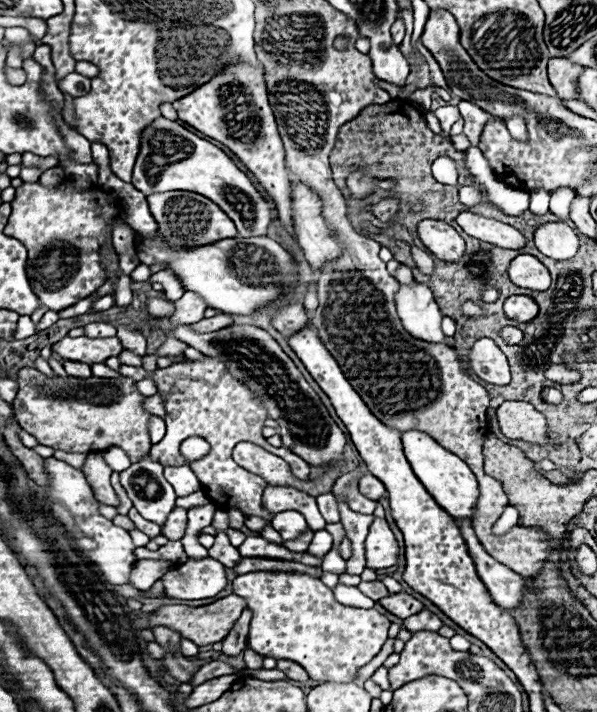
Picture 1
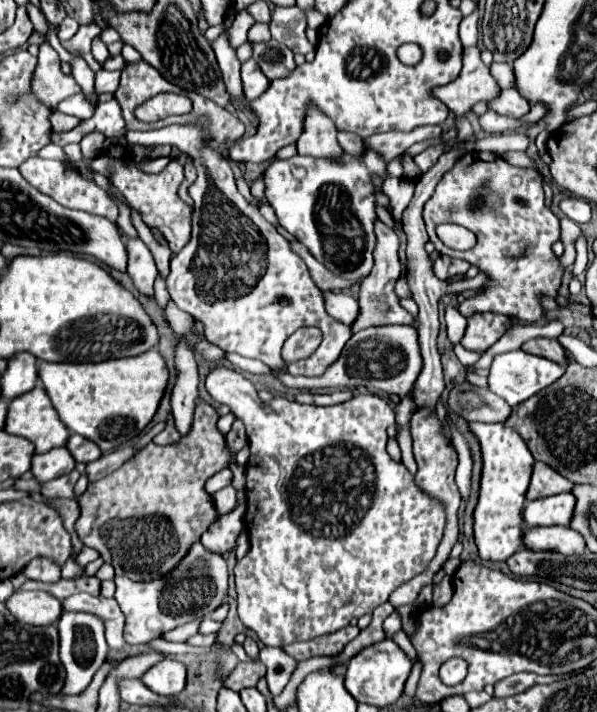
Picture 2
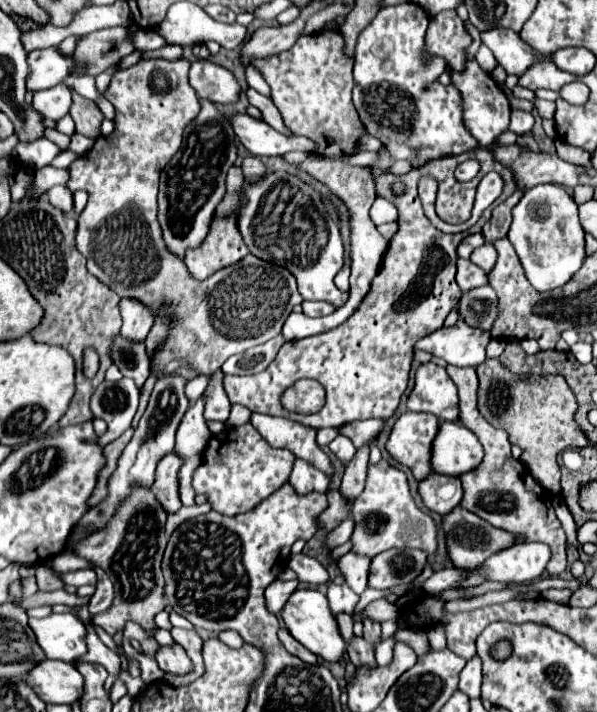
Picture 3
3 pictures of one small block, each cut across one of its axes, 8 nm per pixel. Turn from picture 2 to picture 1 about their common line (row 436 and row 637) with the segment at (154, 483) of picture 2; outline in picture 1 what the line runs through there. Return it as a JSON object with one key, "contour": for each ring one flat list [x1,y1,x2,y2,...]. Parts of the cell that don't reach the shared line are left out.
{"contour":[[230,594,226,598,220,598,220,600,204,606,180,606,180,604,176,604,176,606,162,606,156,612,150,614,148,628,166,626,166,628,176,630,182,638,192,640,198,646,208,646,208,644,220,642,220,640,224,640,228,636,228,632,234,628,236,620,240,618,244,608,246,608,246,602,240,596,236,596,236,594]]}

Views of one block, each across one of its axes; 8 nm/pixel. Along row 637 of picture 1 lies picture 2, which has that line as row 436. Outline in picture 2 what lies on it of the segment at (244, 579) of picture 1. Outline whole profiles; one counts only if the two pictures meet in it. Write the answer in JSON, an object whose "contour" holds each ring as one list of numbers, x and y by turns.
{"contour":[[216,366,208,374,206,390,216,402,230,406,230,410,236,414,236,418,240,418,246,424,246,432,248,432,248,444,250,444,250,458,246,464,248,510,246,510,244,520,246,520,250,550,246,552,244,558,240,558,236,562,234,576,236,576,236,592,238,592,238,616,244,622,244,626,254,630,266,646,284,646,284,644,292,644,298,640,312,640,316,636,336,632,336,630,348,626,352,618,360,618,364,614,374,612,374,608,388,602,388,596,398,586,402,586,404,582,412,580,416,574,426,570,426,566,434,558,436,548,442,540,444,508,436,500,428,498,414,484,414,478,406,470,406,466,394,462,390,458,390,454,386,452,386,442,388,442,386,428,390,424,394,424,394,408,390,408,390,404,384,398,380,398,376,394,358,394,358,396,350,398,348,402,342,402,336,406,324,406,324,408,298,404,284,396,274,396,270,402,262,402,256,394,254,384,250,380,242,378,242,374,234,372,232,368,226,368,226,366]]}

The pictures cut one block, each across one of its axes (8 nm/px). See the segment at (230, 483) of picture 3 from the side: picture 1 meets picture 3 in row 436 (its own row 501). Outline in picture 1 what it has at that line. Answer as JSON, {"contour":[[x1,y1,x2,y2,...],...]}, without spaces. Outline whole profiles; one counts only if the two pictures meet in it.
{"contour":[[204,356,202,360,176,362,168,368,158,368,154,372,146,372,144,368,136,368,136,366,120,366,120,374,126,378,132,378,134,382,152,378,158,388,158,394,164,400,166,436,150,448,152,460,158,460,162,466,184,466,188,462,180,454,180,444,188,436,200,436,210,442,210,454,198,462,190,462,188,466,194,470,206,496,210,498,212,504,216,504,218,510,238,508,242,514,272,520,272,516,262,506,262,492,268,486,266,480,256,474,250,474,248,470,240,468,232,460,232,448,238,442,246,440,246,442,254,442,254,444,266,448,268,452,286,460,294,478,308,480,310,466,302,458,294,456,290,450,280,450,266,442,266,438,262,436,264,420,268,418,264,404,260,402,258,396,252,394,252,390,246,384,242,384,228,372,228,368,224,366,224,362,220,358]]}

